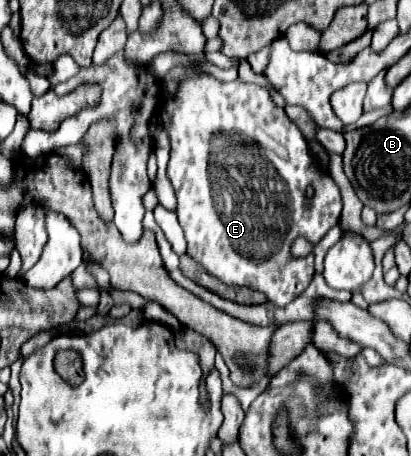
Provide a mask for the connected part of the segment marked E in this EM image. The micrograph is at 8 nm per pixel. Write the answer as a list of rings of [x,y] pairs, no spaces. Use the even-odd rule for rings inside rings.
[[[187,64],[183,68],[187,70],[187,76],[181,78],[173,104],[165,104],[161,116],[163,130],[171,140],[167,176],[176,191],[177,216],[181,228],[185,230],[187,252],[221,282],[259,290],[269,298],[269,302],[283,308],[307,288],[315,274],[313,254],[295,258],[291,256],[291,246],[299,236],[307,238],[311,244],[317,244],[327,234],[327,230],[339,222],[339,188],[333,178],[319,176],[315,172],[315,168],[311,166],[311,152],[301,130],[285,116],[283,108],[275,106],[267,90],[257,84],[245,84],[241,80],[221,82],[215,76],[203,72],[203,64]],[[239,136],[255,140],[257,144],[239,140]],[[309,184],[313,184],[315,188],[315,194],[311,198],[305,194],[305,188]]]

